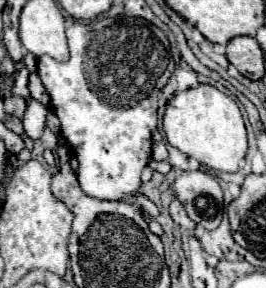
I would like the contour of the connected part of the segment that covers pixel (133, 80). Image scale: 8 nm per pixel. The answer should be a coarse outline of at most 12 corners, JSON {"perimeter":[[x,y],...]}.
{"perimeter":[[138,17],[66,27],[36,57],[94,199],[152,157],[168,39]]}

